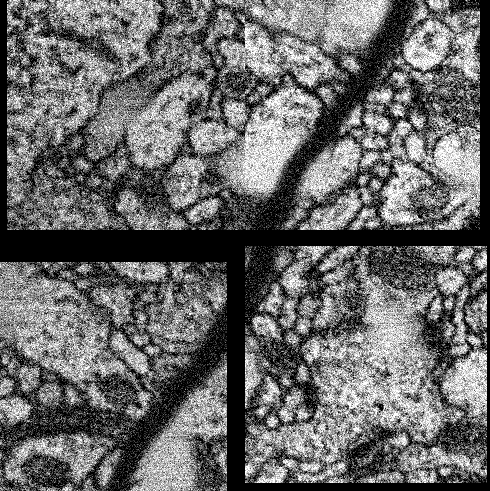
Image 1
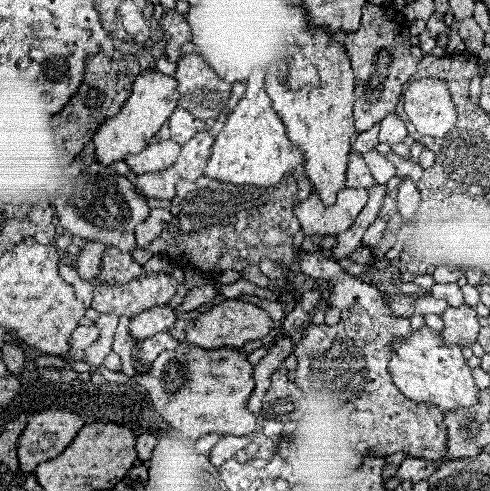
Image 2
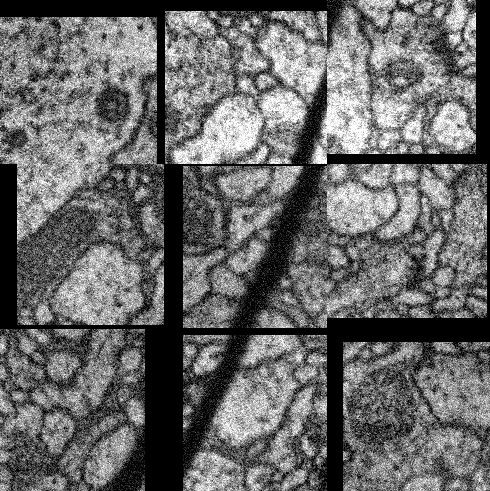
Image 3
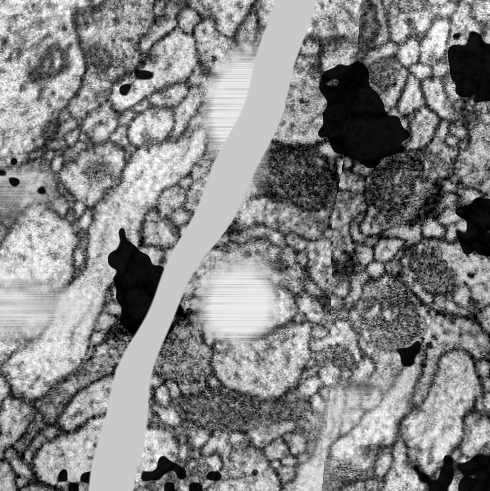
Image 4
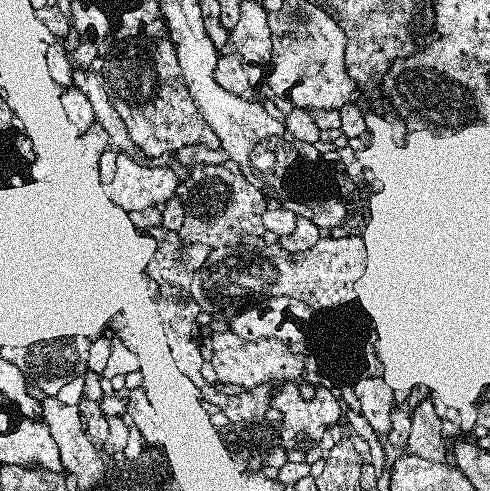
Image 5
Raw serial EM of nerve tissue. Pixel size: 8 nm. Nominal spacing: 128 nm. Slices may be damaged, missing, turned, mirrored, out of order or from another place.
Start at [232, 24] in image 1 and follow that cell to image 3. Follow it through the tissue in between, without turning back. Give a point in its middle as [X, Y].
[250, 60]

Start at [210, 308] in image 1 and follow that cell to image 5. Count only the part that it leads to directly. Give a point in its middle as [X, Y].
[220, 208]

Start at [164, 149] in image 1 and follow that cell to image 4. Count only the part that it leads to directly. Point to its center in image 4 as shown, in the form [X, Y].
[172, 60]

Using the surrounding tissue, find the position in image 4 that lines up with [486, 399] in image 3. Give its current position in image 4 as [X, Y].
[484, 292]

